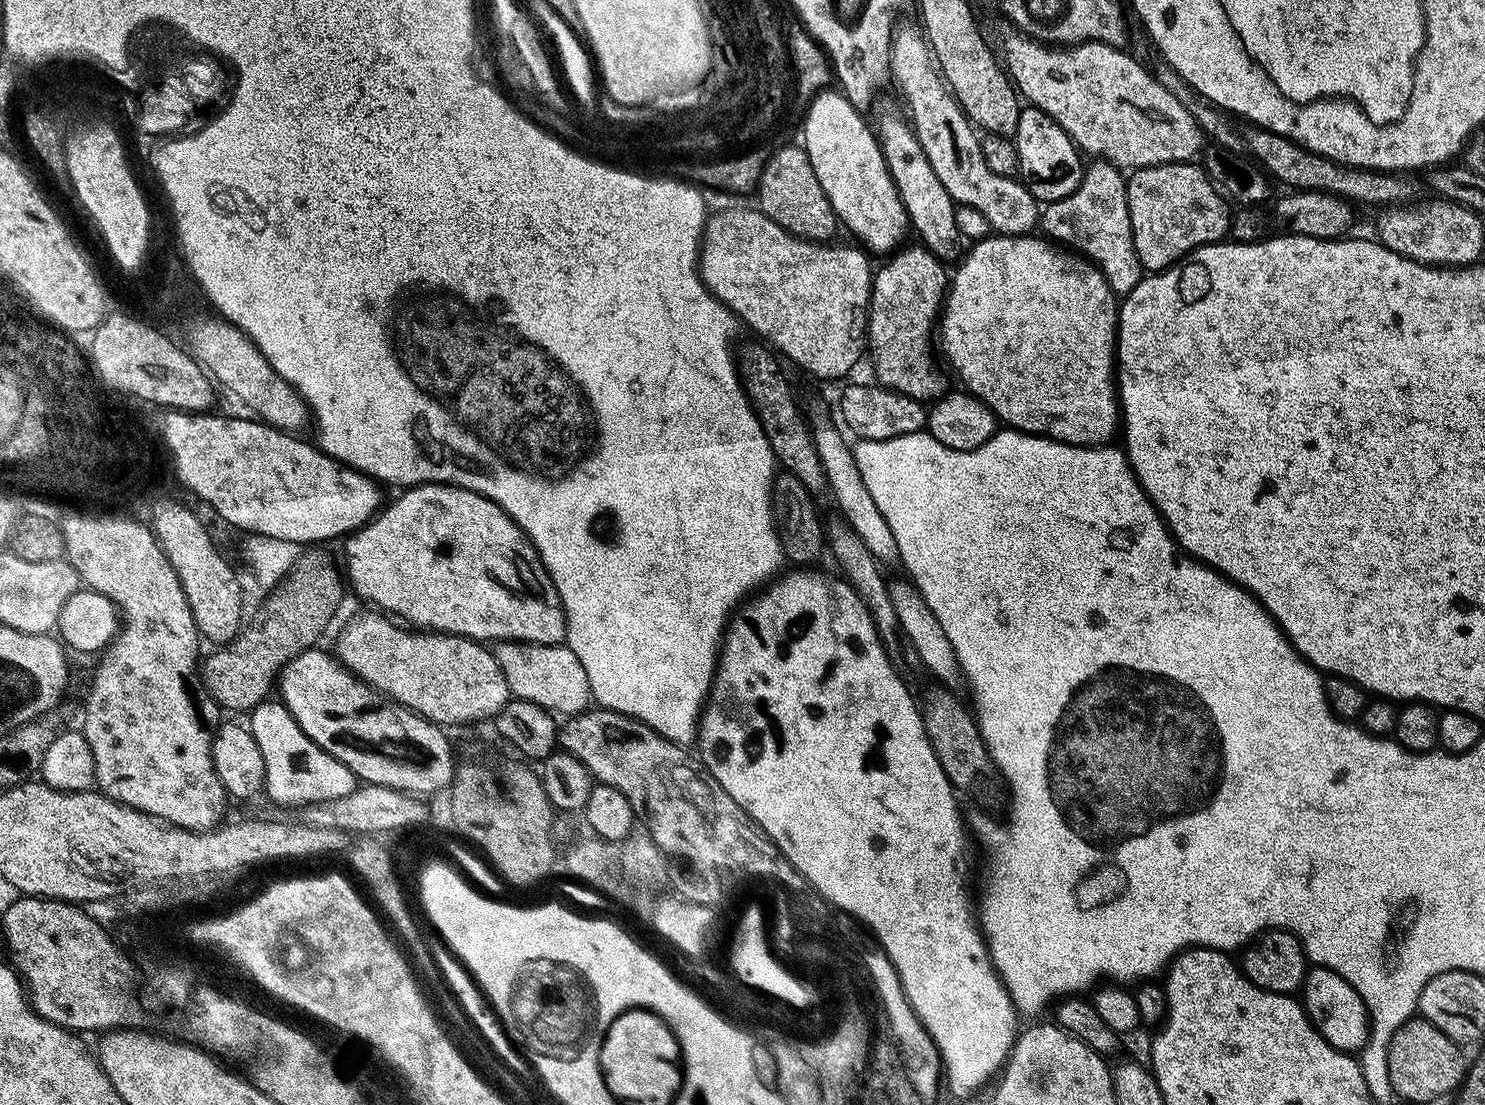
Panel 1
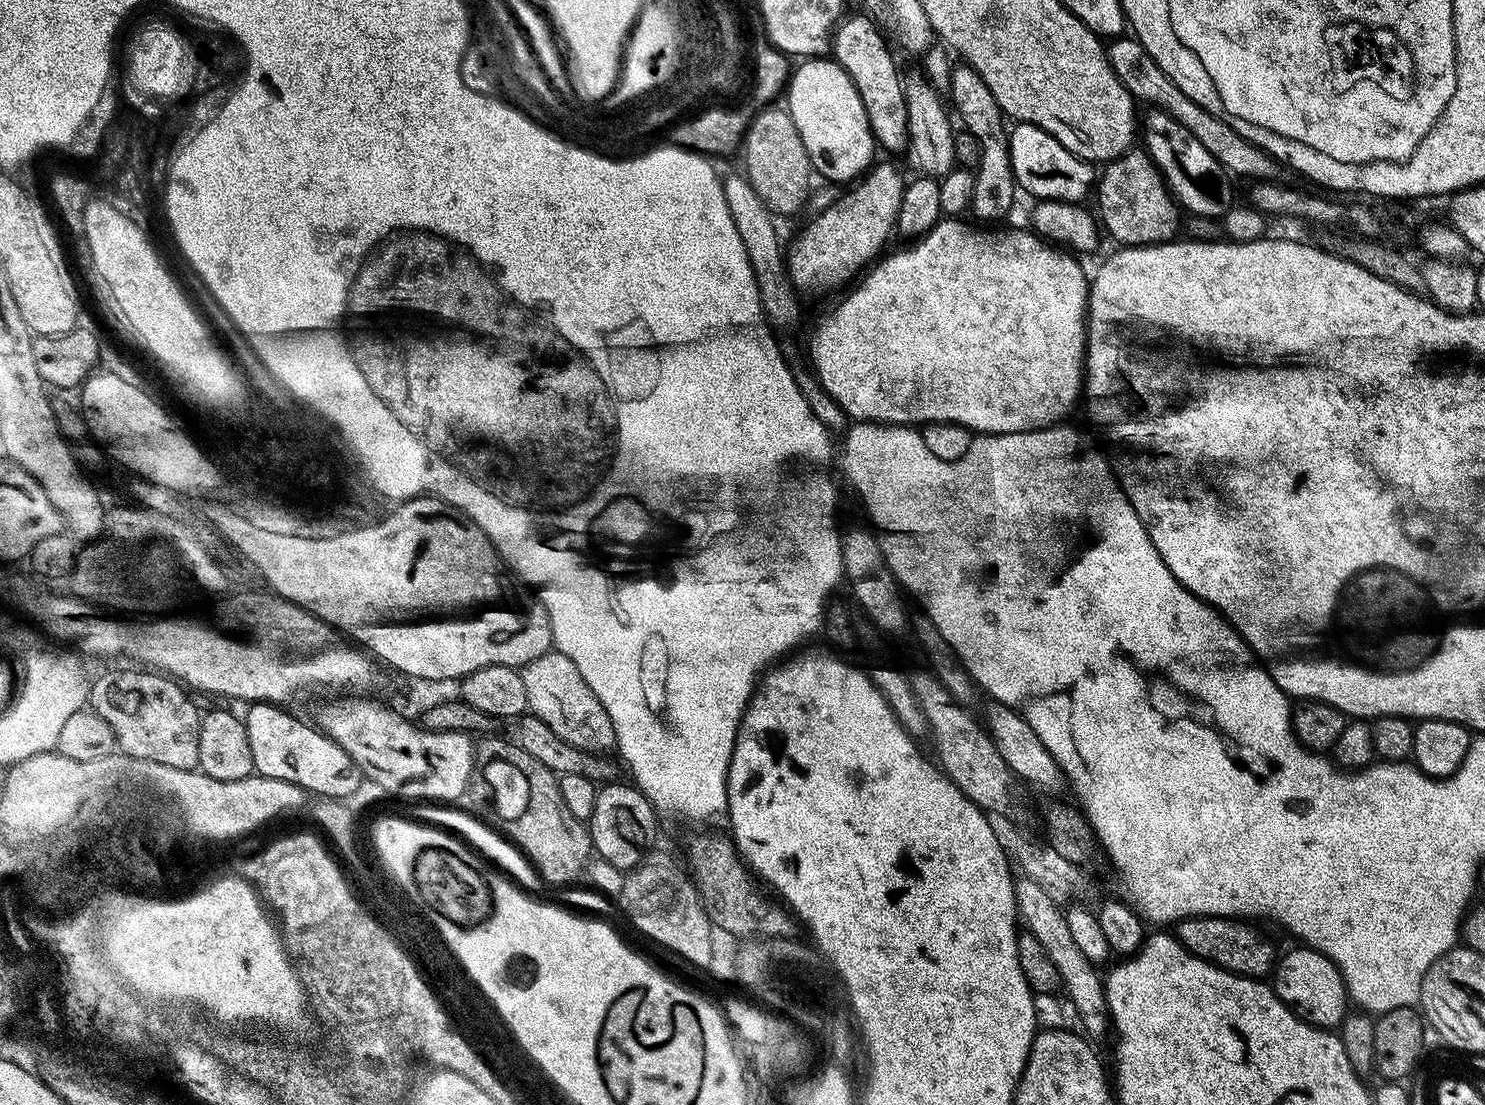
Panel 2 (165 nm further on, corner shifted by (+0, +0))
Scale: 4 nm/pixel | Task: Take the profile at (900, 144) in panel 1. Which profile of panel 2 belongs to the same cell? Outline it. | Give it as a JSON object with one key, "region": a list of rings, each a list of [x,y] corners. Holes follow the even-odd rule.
{"region":[[[869,15],[841,19],[835,25],[830,40],[830,52],[837,64],[850,74],[858,90],[858,98],[866,106],[866,118],[870,122],[872,136],[877,145],[888,152],[900,152],[909,147],[907,102],[904,100],[905,85],[896,69],[896,60],[890,49],[884,45],[881,29]]]}

